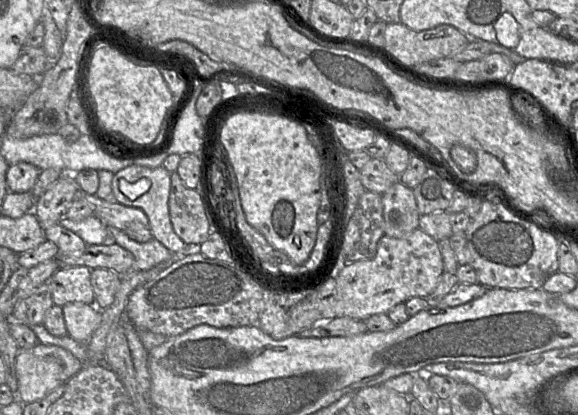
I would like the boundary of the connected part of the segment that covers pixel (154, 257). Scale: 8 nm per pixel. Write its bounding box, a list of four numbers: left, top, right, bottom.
[108,227,175,270]

